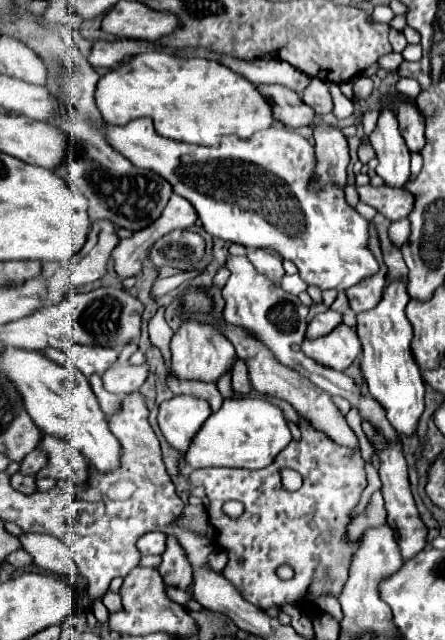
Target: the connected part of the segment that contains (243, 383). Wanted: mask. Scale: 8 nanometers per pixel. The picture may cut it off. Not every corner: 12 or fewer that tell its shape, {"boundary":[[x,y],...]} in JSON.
{"boundary":[[238,359],[231,387],[241,394],[251,390],[247,366]]}

